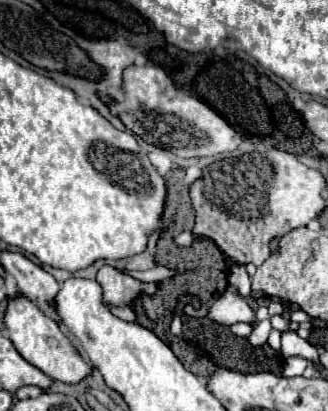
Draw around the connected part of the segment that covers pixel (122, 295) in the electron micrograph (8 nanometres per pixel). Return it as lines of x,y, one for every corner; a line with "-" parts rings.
103,266
97,272
95,280
103,288
103,300
111,306
129,306
133,302
133,298
139,296
139,292
147,292
147,294
157,292
157,284
139,282
139,280
125,276
123,272
111,268
111,266

